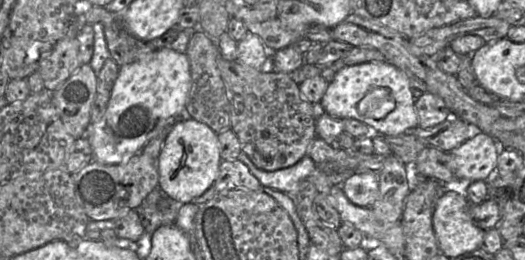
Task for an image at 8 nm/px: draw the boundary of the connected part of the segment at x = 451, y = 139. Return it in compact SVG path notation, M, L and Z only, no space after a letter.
M454 115L434 127L418 126L408 132L415 134L426 146L450 152L481 131L477 126L468 124Z

